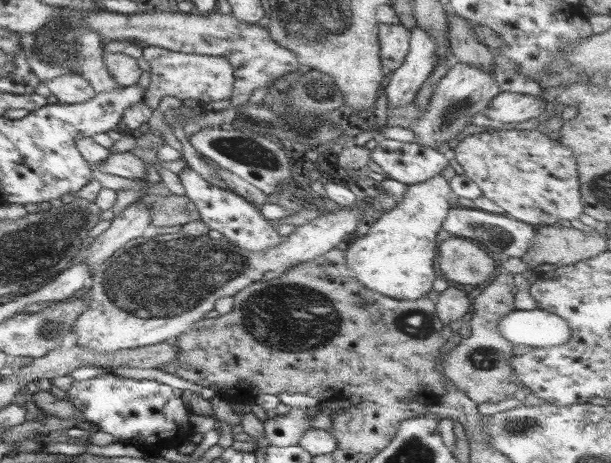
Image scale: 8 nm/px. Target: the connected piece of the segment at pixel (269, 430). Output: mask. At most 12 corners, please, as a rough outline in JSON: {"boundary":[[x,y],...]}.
{"boundary":[[288,408],[262,425],[267,446],[298,445],[311,429],[307,408]]}

